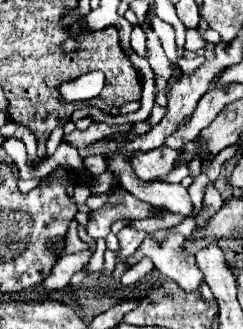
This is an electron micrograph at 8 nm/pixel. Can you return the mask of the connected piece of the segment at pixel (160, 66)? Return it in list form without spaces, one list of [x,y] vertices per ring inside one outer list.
[[[147,34],[147,52],[149,52],[149,64],[155,72],[155,82],[157,82],[157,90],[163,90],[167,86],[167,80],[171,76],[171,62],[165,56],[163,48],[161,48],[161,40],[153,34]]]

